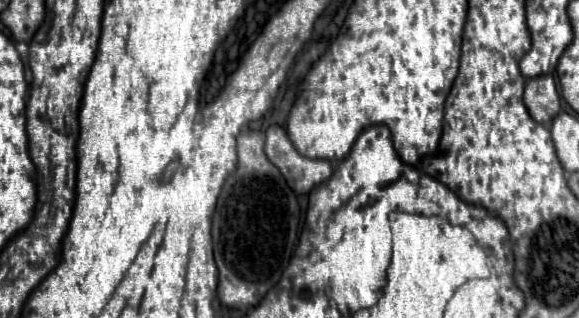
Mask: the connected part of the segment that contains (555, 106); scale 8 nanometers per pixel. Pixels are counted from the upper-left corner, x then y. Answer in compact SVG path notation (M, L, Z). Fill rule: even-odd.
M550 73L532 77L526 83L524 105L538 123L550 125L554 115L558 115L560 111L560 95L556 91L556 83Z

